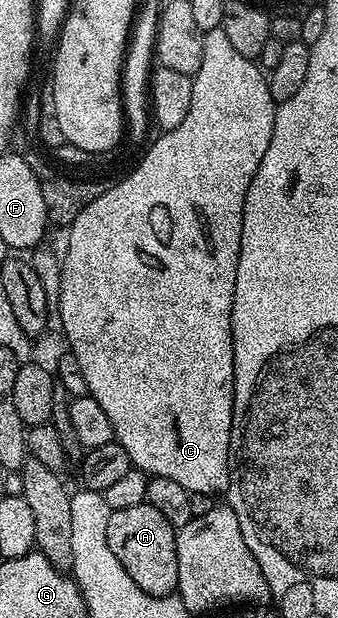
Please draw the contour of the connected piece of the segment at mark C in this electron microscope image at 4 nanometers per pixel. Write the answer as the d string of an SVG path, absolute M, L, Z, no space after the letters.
M221 27L205 30L202 39L200 71L193 76L192 107L180 127L165 130L150 145L150 150L142 157L142 162L123 181L114 181L110 189L93 199L68 226L66 254L61 254L62 278L60 279L60 303L57 313L62 320L61 336L66 336L69 352L74 354L76 363L84 375L84 383L89 397L96 399L108 415L108 423L114 428L114 440L128 451L130 464L150 477L176 479L180 487L189 493L225 494L230 488L230 432L234 418L234 340L232 339L232 303L236 291L236 267L240 255L242 220L248 195L248 183L272 143L274 130L274 110L276 102L270 94L267 74L251 58L240 55L236 47L224 35Z

